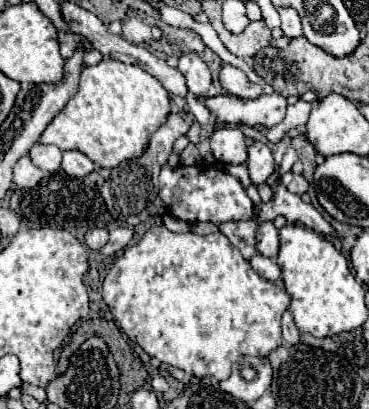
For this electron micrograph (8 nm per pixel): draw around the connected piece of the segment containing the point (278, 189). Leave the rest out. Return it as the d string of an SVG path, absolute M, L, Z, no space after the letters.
M281 178L271 186L273 188L273 198L269 202L261 202L259 206L255 206L255 222L265 222L265 220L275 220L275 216L285 216L289 224L303 224L315 232L321 234L333 234L331 224L315 210L311 208L311 204L305 204L297 194L287 192L287 188L283 188Z

